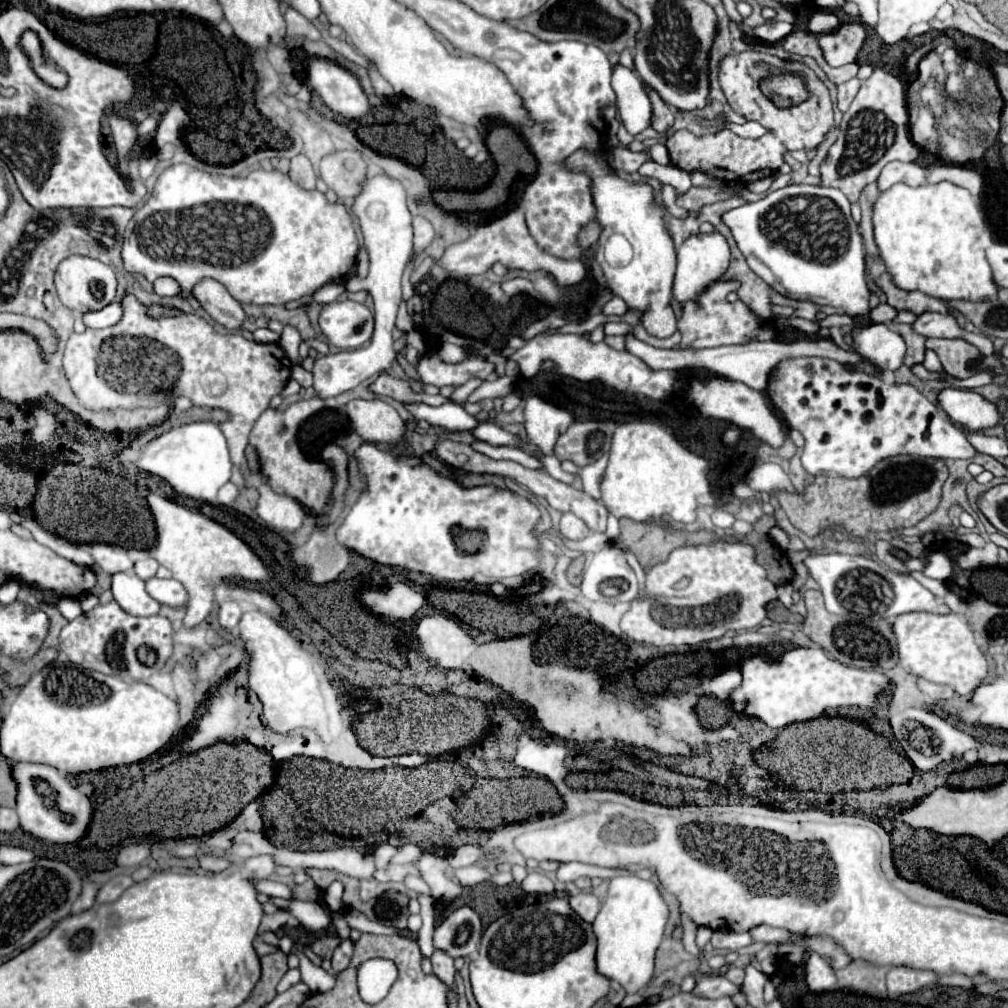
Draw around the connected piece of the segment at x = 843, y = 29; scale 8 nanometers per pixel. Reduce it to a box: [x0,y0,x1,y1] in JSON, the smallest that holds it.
[815,23,867,67]

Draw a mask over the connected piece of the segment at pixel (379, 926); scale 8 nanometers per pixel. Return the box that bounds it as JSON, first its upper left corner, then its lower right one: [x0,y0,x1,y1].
[345,911,397,935]

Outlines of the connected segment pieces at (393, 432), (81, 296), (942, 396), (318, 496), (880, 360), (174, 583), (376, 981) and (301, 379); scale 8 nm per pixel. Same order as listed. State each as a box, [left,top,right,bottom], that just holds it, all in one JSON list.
[[347,399,407,447],[55,255,117,313],[937,387,1003,433],[249,409,335,517],[851,323,905,371],[147,577,189,609],[357,959,397,1003],[291,365,313,389]]

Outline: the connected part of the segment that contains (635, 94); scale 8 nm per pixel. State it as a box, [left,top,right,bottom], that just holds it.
[613,65,651,135]

